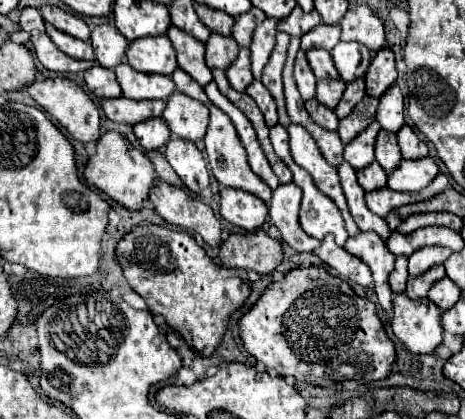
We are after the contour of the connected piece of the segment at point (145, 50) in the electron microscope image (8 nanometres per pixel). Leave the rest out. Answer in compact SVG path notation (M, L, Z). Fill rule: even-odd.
M156 36L156 38L138 38L130 42L126 50L128 64L136 68L138 72L150 72L150 74L164 74L170 76L178 64L176 64L176 52L168 40L168 36Z

